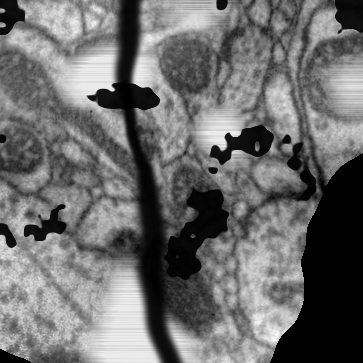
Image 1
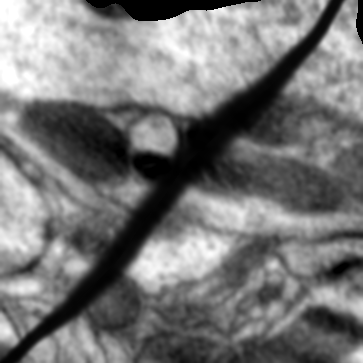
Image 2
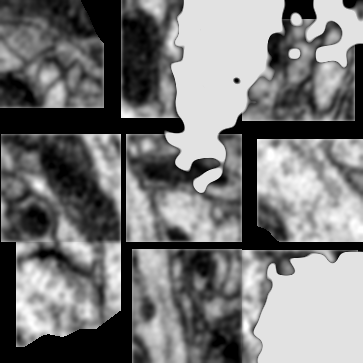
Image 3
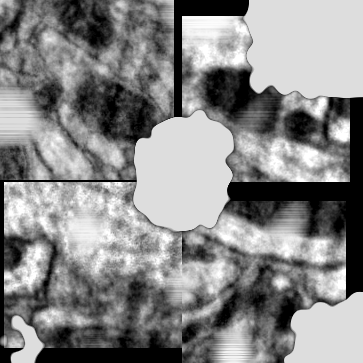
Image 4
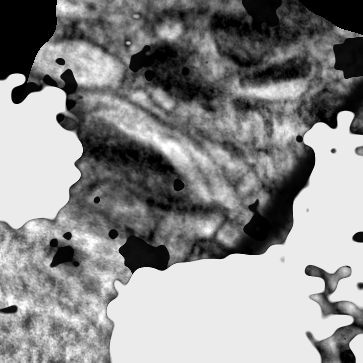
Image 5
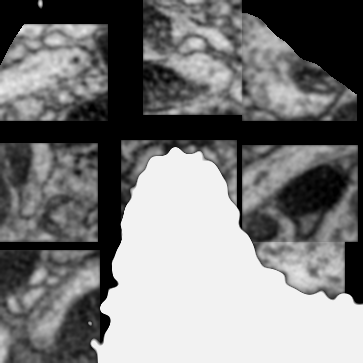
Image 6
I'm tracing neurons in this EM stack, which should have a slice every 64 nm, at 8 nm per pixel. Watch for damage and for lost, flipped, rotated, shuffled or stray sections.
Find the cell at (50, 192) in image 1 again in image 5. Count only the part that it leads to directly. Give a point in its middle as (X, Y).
(176, 243)

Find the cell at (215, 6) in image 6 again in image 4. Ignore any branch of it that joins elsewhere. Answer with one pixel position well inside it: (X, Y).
(6, 79)

